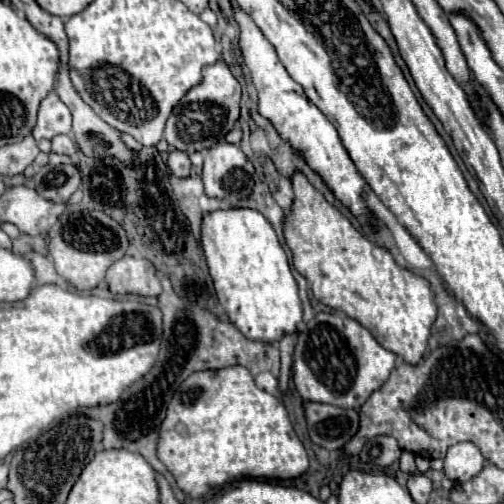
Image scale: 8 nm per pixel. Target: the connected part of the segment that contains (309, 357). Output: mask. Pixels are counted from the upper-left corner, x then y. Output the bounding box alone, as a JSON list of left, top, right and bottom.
[294,311,396,409]

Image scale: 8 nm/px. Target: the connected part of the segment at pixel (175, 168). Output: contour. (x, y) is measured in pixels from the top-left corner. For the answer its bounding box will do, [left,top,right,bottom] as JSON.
[168,149,192,177]

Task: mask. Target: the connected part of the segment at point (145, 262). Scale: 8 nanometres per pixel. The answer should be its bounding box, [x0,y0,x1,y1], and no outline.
[106,255,162,297]

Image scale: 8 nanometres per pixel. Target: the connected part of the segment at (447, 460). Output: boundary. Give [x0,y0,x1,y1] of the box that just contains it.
[444,443,484,483]

